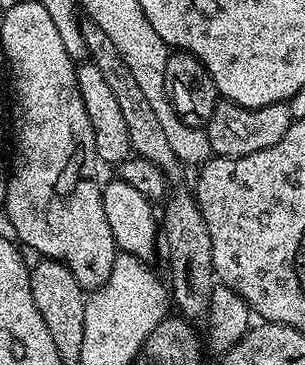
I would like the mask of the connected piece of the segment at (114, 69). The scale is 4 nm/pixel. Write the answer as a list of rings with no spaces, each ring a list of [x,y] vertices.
[[[89,19],[82,21],[82,34],[89,64],[100,67],[100,75],[104,75],[104,83],[108,83],[112,95],[116,95],[116,104],[119,105],[120,112],[124,115],[124,124],[128,126],[131,150],[137,156],[148,159],[148,163],[154,163],[156,167],[160,167],[160,171],[164,174],[173,175],[173,173],[183,172],[182,161],[176,155],[176,151],[172,151],[172,146],[168,144],[168,139],[163,129],[160,128],[160,119],[156,119],[156,111],[152,111],[152,103],[148,103],[144,91],[140,91],[140,86],[136,83],[132,71],[128,71],[128,63],[120,59],[120,51],[116,51],[108,35],[104,35],[104,31],[100,31],[100,27],[96,27],[94,21]]]

